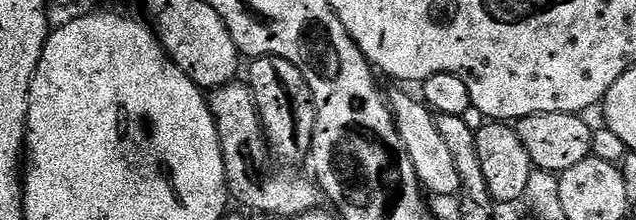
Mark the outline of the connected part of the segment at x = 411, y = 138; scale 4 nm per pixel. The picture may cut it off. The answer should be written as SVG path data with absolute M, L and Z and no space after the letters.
M390 91L388 100L390 112L394 115L394 125L400 135L403 152L406 152L412 159L419 186L431 198L432 196L457 198L461 194L462 184L456 175L456 163L452 163L452 155L438 130L435 114L427 109L419 98L414 99L402 91Z

